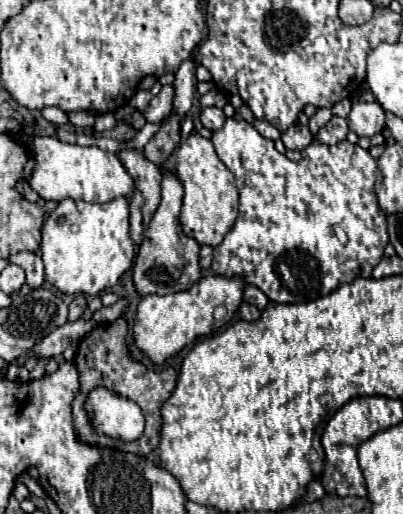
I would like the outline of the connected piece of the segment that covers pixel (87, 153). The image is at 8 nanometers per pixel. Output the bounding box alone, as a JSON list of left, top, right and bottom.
[29,134,135,202]

